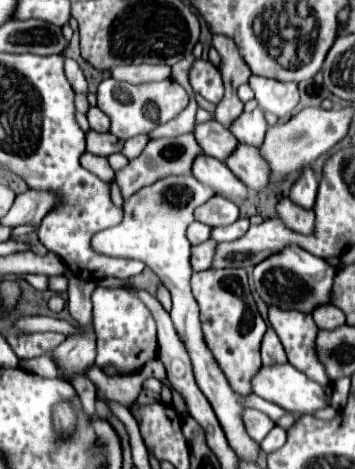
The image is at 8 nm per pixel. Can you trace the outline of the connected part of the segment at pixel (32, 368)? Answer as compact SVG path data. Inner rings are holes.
M40 356L40 358L32 358L32 360L20 360L20 368L44 378L56 378L56 366L52 364L50 356Z

